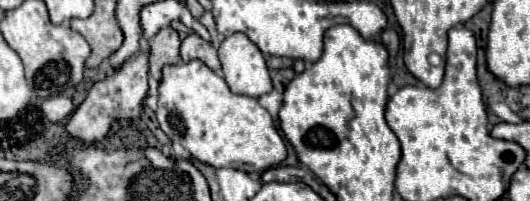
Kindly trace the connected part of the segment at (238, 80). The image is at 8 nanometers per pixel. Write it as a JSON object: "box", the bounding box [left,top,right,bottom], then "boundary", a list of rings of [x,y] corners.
{"box":[219,34,273,96],"boundary":[[[231,34],[227,36],[221,46],[219,46],[219,60],[223,64],[223,74],[225,74],[225,82],[229,84],[229,88],[235,94],[243,94],[243,96],[263,96],[267,92],[273,90],[271,78],[269,78],[269,70],[265,64],[265,58],[261,54],[261,50],[245,36],[245,34]]]}

